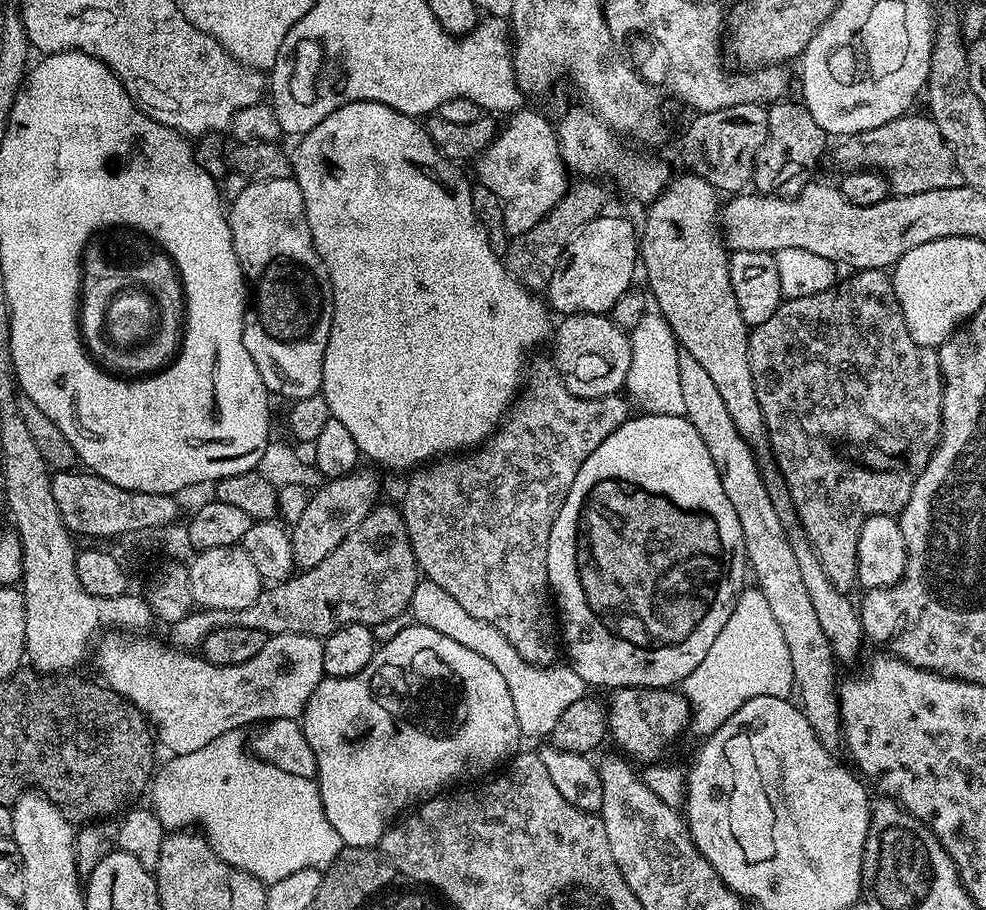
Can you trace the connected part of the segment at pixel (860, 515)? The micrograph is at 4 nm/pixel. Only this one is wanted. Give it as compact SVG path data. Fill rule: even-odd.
M862 268L853 271L851 275L849 280L841 279L825 292L810 294L806 298L784 300L778 306L778 310L774 310L770 318L766 318L766 322L762 322L748 333L750 370L758 394L758 406L762 406L762 418L766 422L771 459L775 460L776 467L780 469L780 475L784 477L790 490L796 517L800 519L800 528L812 543L812 549L818 554L830 582L834 582L836 589L845 594L851 593L851 588L855 589L858 584L856 559L858 534L862 534L862 526L872 516L898 514L904 509L906 502L910 502L916 477L922 474L922 470L926 470L932 451L940 443L944 401L944 376L940 372L937 349L922 346L914 342L914 338L910 338L910 330L906 326L906 318L902 314L902 306L898 302L898 294L892 285L891 275L878 268Z

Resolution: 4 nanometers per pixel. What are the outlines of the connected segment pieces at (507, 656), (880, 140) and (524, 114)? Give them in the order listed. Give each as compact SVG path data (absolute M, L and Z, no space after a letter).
M422 578L414 586L414 598L410 609L415 623L426 626L430 630L438 630L438 634L446 634L454 642L466 646L466 650L474 650L474 654L482 654L502 674L510 690L510 698L514 698L514 714L518 714L518 726L521 737L544 736L551 737L558 718L578 698L586 695L586 685L582 678L570 666L549 666L543 668L537 664L526 662L510 641L497 630L490 626L490 622L482 622L482 618L474 618L462 605L451 595L438 586L438 582Z
M905 114L886 122L886 126L878 126L874 130L865 132L855 132L852 136L843 137L840 144L832 152L832 160L840 167L841 173L858 172L861 170L871 170L884 173L888 179L889 189L895 195L905 196L906 194L922 194L922 190L946 190L950 186L962 186L964 179L958 170L958 162L954 162L954 154L942 138L942 130L933 122L931 116L921 114L921 116L912 116Z
M521 110L511 113L505 119L508 120L505 124L503 121L502 127L490 142L488 149L480 153L474 164L476 167L475 179L482 186L494 190L494 194L498 194L498 198L502 202L504 230L509 237L517 236L533 228L546 213L554 210L554 206L558 206L558 202L566 195L570 187L570 179L568 180L570 172L564 163L564 156L560 153L560 140L556 136L553 121L548 121L540 112L528 111Z

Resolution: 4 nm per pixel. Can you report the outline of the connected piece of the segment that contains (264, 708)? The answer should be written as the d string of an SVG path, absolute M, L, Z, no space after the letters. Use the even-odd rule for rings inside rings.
M108 634L99 644L100 650L97 654L95 651L94 660L96 656L96 664L104 675L103 683L113 688L118 695L125 696L148 717L155 739L161 745L164 743L172 756L194 754L194 750L202 750L206 742L214 742L214 738L222 738L222 734L227 732L247 729L247 724L259 725L270 720L295 720L303 717L306 702L310 702L310 694L314 694L318 682L325 679L322 666L324 642L319 636L269 635L262 650L258 650L258 654L250 658L250 662L230 666L212 664L203 655L167 643L164 645L160 640L151 640L148 634Z

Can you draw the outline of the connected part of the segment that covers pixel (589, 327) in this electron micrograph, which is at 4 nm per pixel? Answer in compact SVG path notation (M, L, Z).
M573 312L555 325L556 356L554 367L566 390L578 398L617 395L627 385L632 342L629 333L602 312Z

